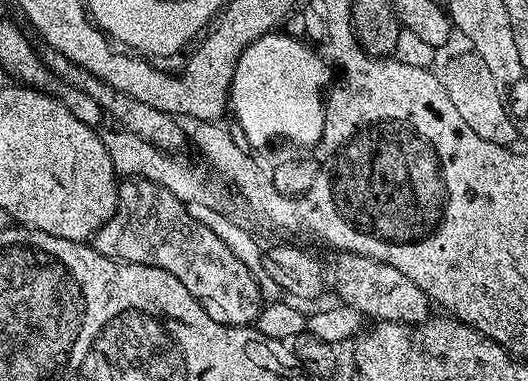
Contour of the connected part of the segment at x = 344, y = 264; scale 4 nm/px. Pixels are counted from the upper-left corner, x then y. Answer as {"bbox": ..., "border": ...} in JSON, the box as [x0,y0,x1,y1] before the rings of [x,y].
{"bbox":[328,251,432,325],"border":[[[338,251],[333,254],[334,262],[328,265],[328,281],[338,292],[337,300],[351,305],[371,322],[391,321],[405,325],[421,325],[432,316],[432,302],[408,275],[387,262],[380,262],[362,254]]]}

